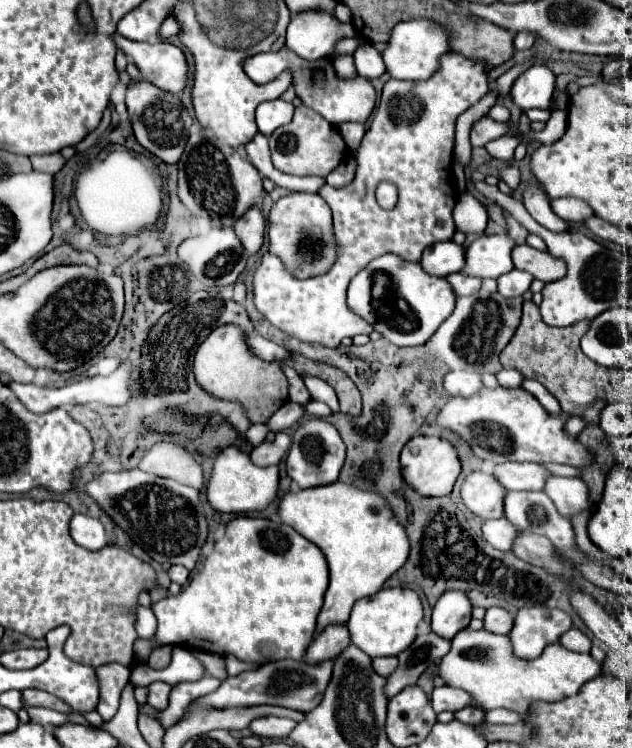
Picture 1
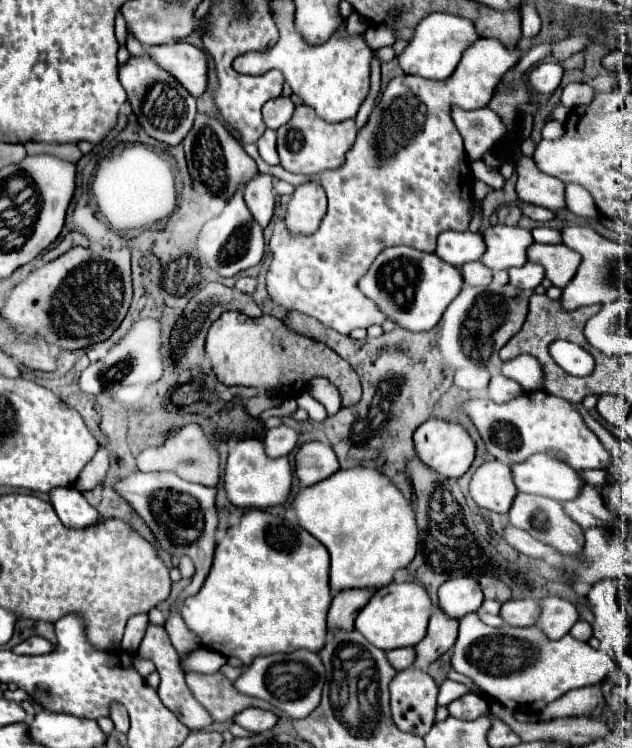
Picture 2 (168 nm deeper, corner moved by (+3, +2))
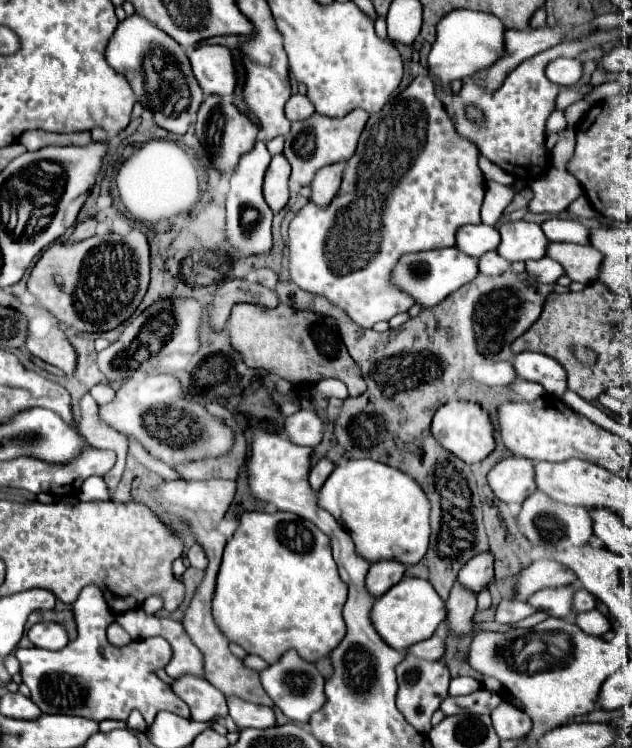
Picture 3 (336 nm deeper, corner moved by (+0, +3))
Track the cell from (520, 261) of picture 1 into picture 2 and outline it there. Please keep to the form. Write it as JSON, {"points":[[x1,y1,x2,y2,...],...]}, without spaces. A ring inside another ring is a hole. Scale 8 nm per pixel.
{"points":[[534,243,528,249,528,261,542,265,546,269,546,277,556,287,566,287,572,281,572,275,576,275,576,267,580,265,580,253,564,245]]}

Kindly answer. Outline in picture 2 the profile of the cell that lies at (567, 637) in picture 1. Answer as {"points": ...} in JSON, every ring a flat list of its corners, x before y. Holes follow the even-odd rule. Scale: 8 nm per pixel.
{"points":[[578,621,574,627,572,627,572,631,570,631,576,639,580,639,580,641,588,641,590,637,592,637,592,627,590,627,590,623,586,623,586,621]]}

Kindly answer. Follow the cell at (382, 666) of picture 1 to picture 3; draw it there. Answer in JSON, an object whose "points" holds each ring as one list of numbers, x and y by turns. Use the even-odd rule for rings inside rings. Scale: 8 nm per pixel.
{"points":[[431,636,431,638,423,640,423,642,417,642,417,644,409,646,407,654,413,654,413,656,423,658,423,660,439,660,443,656,443,650,445,650,443,638]]}

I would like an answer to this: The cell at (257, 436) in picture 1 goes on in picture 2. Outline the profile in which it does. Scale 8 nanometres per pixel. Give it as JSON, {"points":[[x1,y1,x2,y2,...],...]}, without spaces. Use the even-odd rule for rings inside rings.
{"points":[[295,399,285,400,281,406,273,407,270,411,264,411,262,415,260,415,260,419,262,421,266,421,268,417,278,416,278,417,288,417,291,416,298,408,297,401]]}

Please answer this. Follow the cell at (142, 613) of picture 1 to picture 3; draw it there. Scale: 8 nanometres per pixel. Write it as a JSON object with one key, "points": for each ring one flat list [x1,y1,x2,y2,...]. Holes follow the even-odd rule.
{"points":[[97,586,81,590,73,604,77,638,63,650,49,652,43,648,17,648,15,656,21,664,21,680,31,690,31,700,45,714,73,714,101,720,127,720,131,710,139,710,147,722,147,732,159,710,189,718,187,704,171,694,169,684,155,676,157,668,165,668,173,658,173,650,165,638,135,640,123,648,109,644,105,630,111,624,111,612]]}

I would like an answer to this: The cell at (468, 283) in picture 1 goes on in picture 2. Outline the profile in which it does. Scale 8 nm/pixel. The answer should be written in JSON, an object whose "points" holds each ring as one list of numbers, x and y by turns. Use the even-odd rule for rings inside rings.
{"points":[[472,261,460,267,462,275,464,275,464,287,488,287,488,283,492,281,492,269,484,267,482,261]]}

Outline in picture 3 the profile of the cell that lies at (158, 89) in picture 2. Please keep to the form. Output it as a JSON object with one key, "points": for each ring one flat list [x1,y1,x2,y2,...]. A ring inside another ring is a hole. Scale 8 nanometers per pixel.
{"points":[[135,14,117,26,111,44,107,46,105,58,113,66,113,70,127,78,137,96,137,102,151,110,153,120,159,128,177,136,183,136,187,132,205,96,199,90,195,76,191,74,185,50,177,42,173,42,159,28,151,26,139,14]]}

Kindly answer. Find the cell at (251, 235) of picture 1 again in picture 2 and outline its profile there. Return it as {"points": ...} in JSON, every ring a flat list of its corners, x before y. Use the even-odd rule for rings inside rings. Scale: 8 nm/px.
{"points":[[258,173,254,175,246,189,244,189,244,201,250,209,250,213,254,215,254,219,266,227,268,221,274,215,274,205,276,205,276,195,274,195,274,185,272,185,272,175,264,175]]}

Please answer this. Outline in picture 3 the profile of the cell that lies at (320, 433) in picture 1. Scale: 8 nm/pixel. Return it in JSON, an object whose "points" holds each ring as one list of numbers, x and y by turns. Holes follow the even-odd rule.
{"points":[[321,458,313,468,311,468,311,474,309,474,309,482,311,482,311,488,315,492,319,492,319,488,323,486,323,482,327,480,327,476,333,472,335,464,329,460,329,458]]}

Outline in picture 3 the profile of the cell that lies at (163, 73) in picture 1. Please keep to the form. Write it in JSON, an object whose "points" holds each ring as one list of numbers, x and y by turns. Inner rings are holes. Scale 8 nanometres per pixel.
{"points":[[199,46,187,52,193,76,197,78,205,96,231,96,235,90,233,56,225,46]]}

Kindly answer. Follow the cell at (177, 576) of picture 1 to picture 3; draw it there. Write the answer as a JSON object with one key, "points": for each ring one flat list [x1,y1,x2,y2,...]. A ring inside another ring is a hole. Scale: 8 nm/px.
{"points":[[193,544,193,546,189,548,187,560,189,560,189,564,191,564,193,568,197,568,197,570,205,570,205,568,207,568,207,558,205,558,205,554,203,554,203,550,201,550,199,544]]}

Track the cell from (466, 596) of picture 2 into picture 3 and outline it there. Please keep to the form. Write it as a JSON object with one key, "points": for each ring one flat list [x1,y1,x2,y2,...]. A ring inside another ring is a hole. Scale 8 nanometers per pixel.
{"points":[[491,552,479,554,479,558,471,558,471,562,467,562,467,566,463,566,457,574,457,582,473,594,483,592,491,580,493,580,493,554]]}

